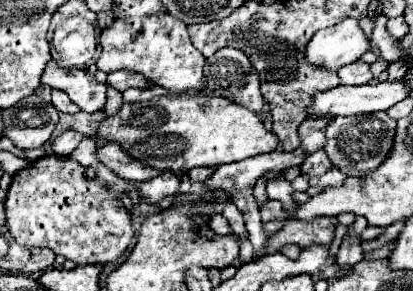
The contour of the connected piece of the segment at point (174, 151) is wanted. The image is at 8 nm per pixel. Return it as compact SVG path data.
M207 94L159 96L159 98L145 100L145 102L123 104L115 116L105 118L97 138L107 138L109 142L111 140L121 142L125 152L129 152L135 160L149 164L153 168L183 170L183 172L187 172L195 166L221 166L221 164L229 164L229 162L239 162L243 158L273 152L279 146L277 134L265 130L261 118L255 112L247 110L243 104L231 102L229 98L215 96L215 94L209 94L209 96Z

